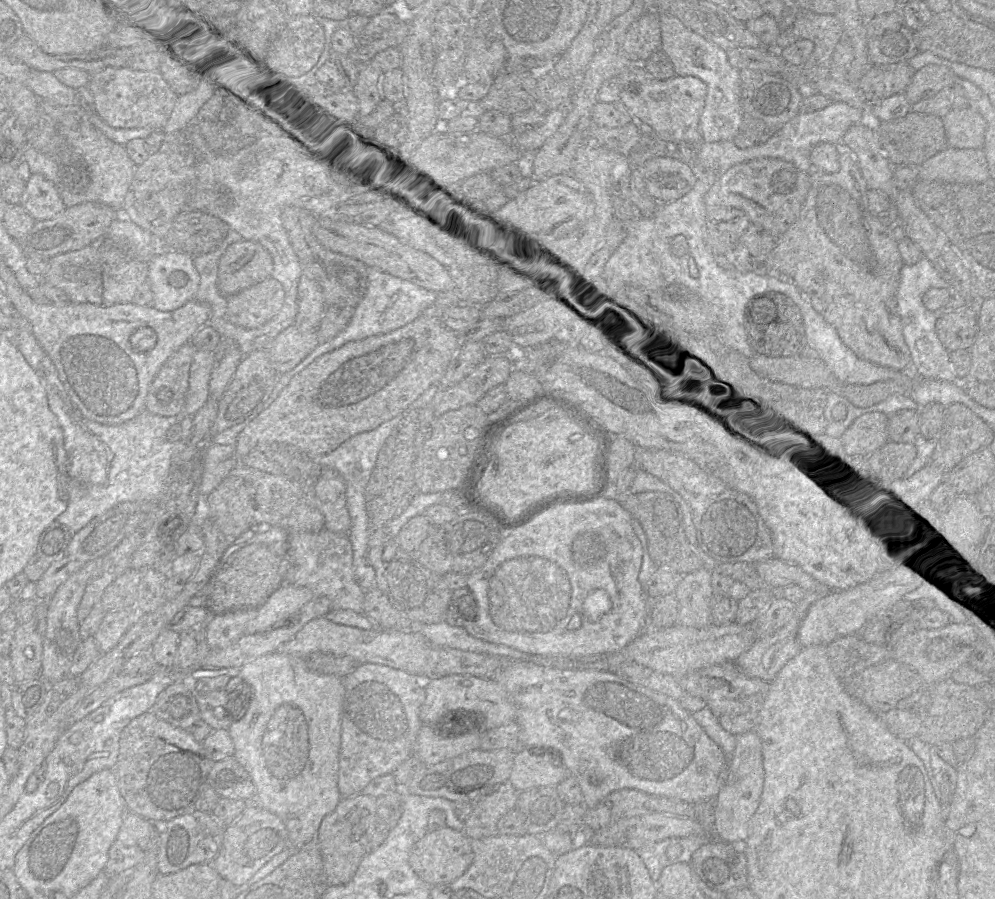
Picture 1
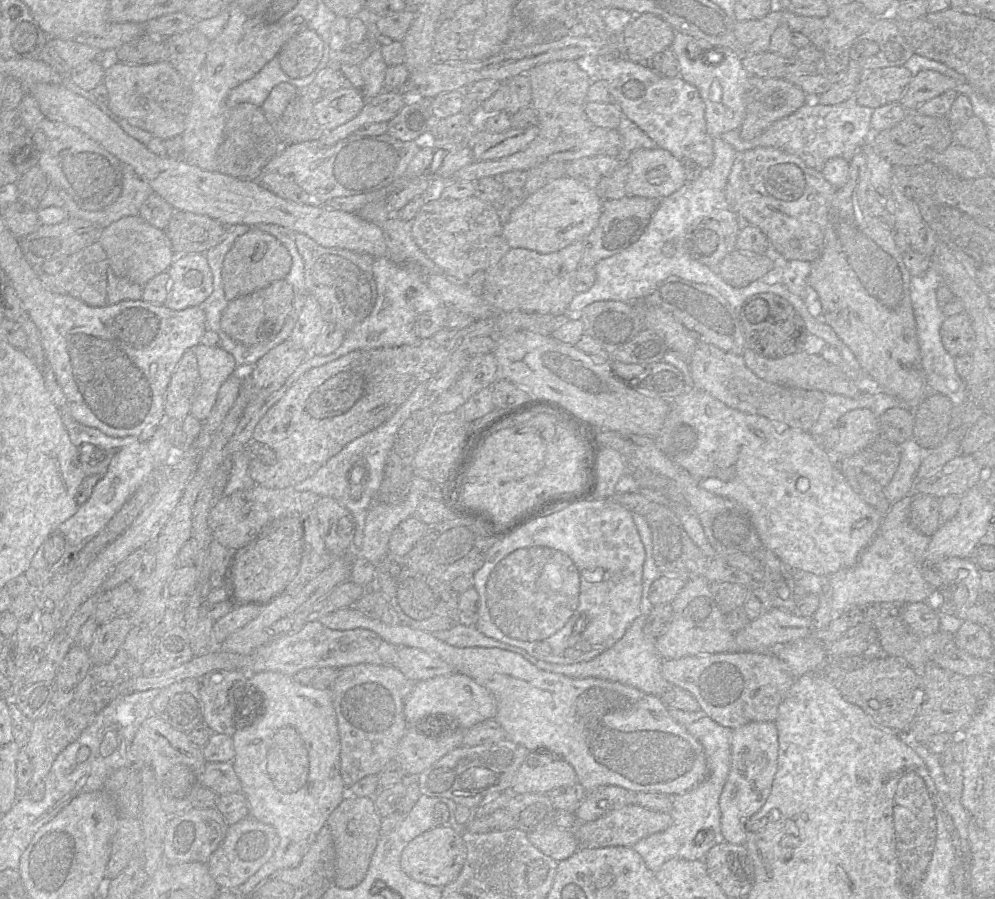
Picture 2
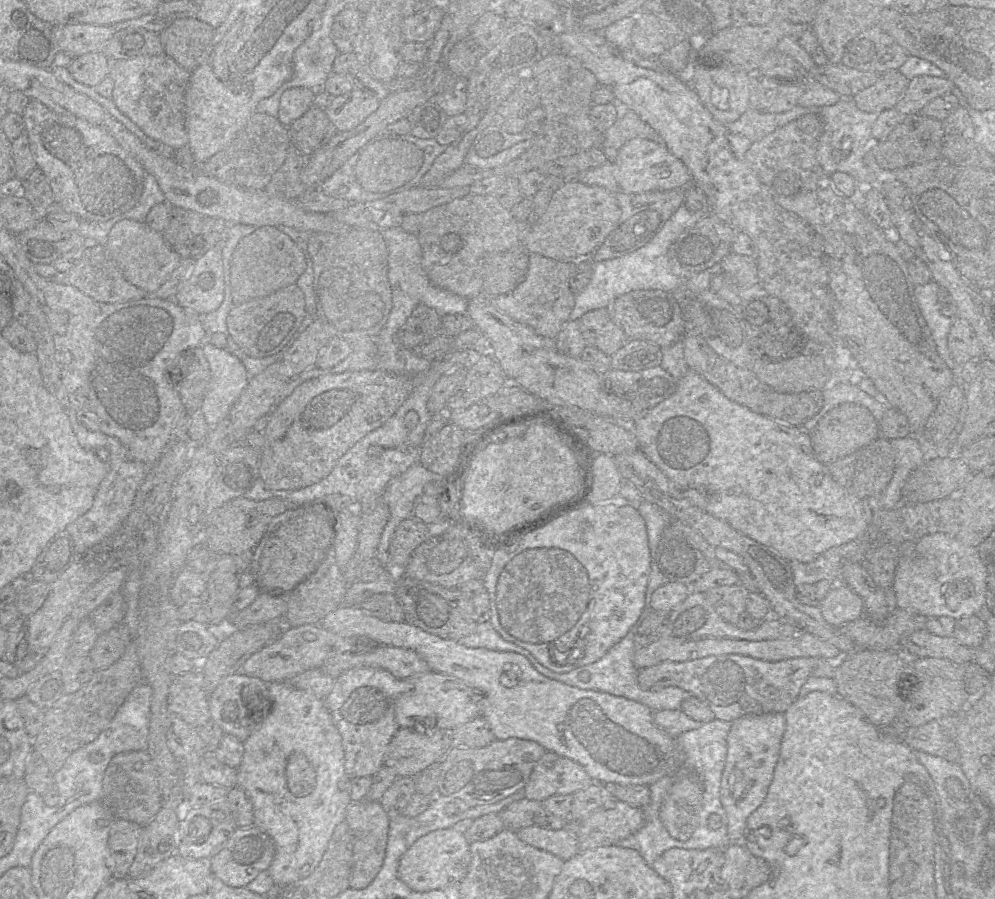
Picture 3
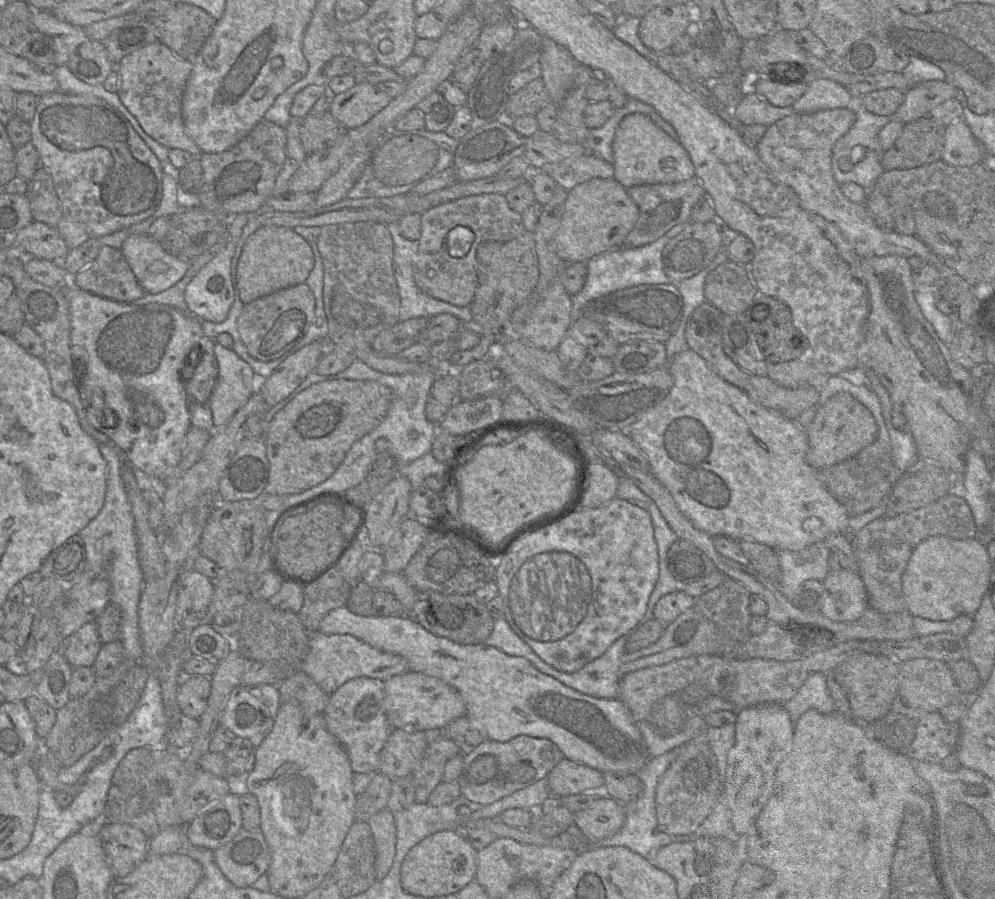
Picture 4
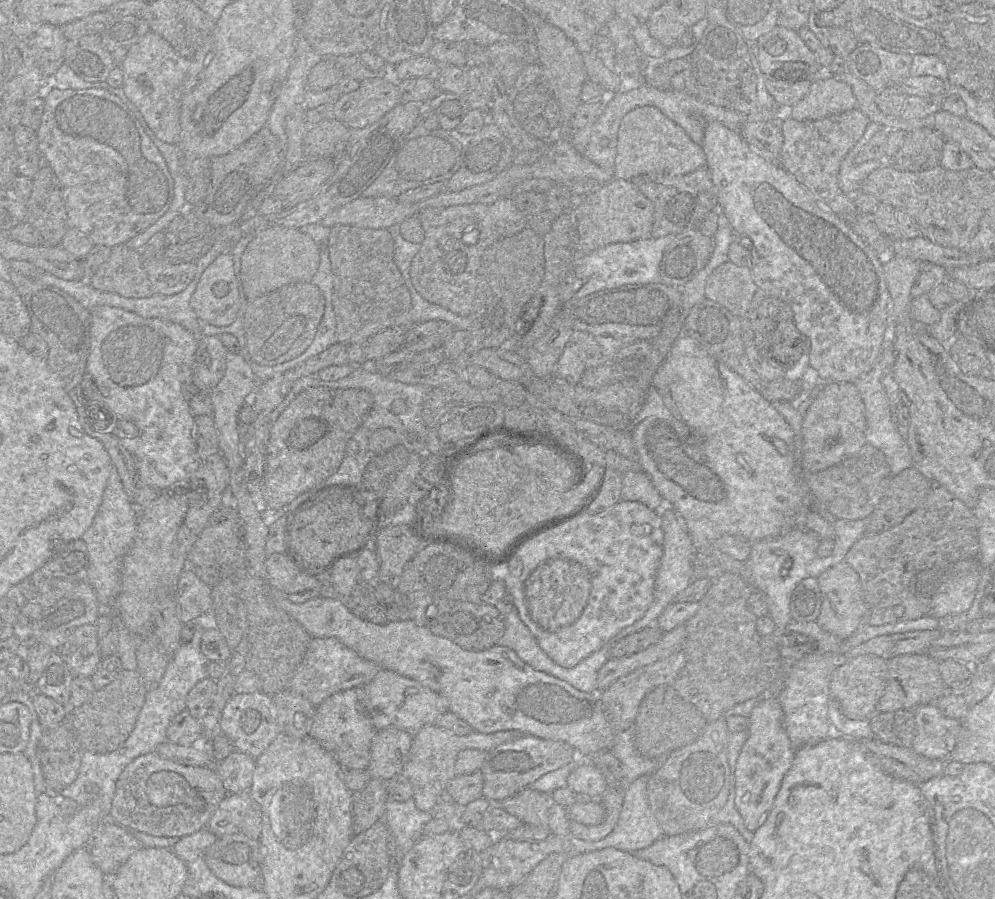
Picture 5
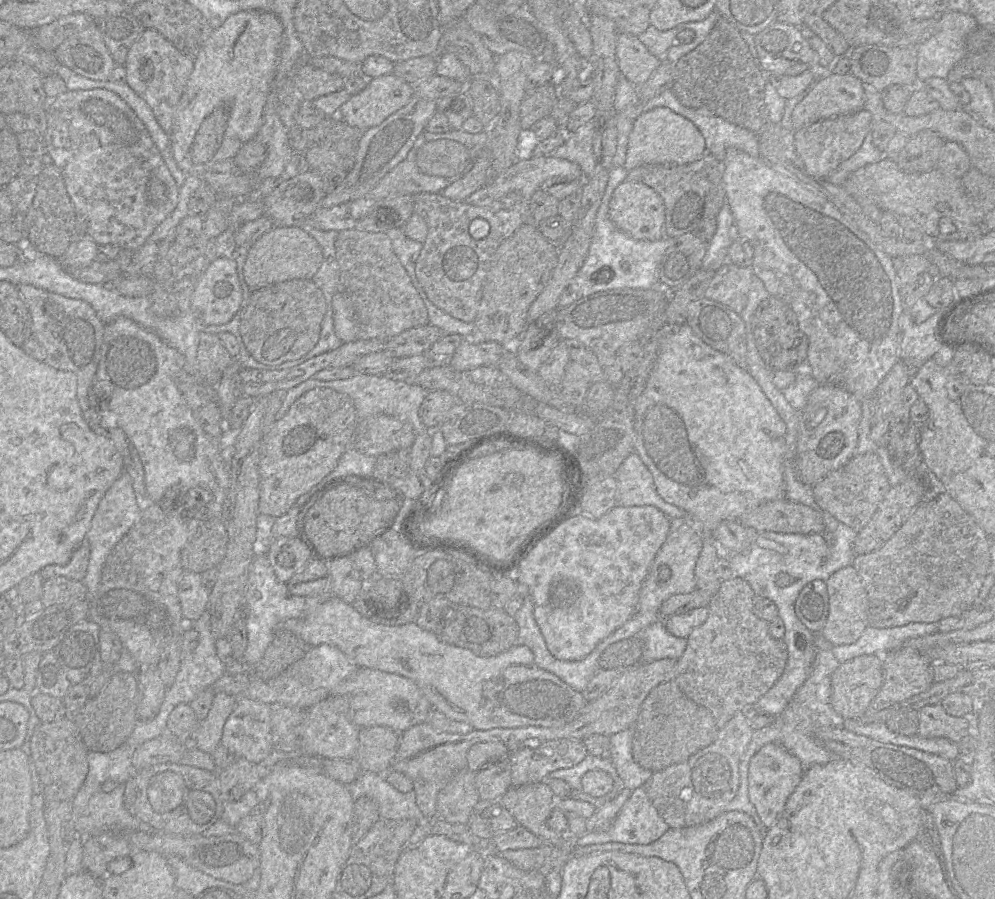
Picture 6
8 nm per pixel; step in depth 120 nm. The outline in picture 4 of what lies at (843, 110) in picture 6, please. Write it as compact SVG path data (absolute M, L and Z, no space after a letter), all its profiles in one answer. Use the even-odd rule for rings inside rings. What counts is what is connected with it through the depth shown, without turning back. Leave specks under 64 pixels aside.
M816 78L791 107L796 113L814 113L850 108L855 105L856 100L845 86L832 80Z

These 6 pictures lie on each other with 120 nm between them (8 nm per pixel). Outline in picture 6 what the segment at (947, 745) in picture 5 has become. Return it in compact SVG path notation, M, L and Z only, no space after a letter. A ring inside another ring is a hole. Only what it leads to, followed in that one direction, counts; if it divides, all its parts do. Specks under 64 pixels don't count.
M940 703L927 705L918 710L918 730L921 738L945 738L959 744L964 738L971 736L970 717L948 715Z

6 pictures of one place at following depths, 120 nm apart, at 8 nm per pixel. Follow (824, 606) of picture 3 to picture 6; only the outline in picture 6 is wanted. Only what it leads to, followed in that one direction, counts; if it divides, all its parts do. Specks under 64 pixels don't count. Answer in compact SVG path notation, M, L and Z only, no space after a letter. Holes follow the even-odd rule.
M852 565L832 573L825 581L828 594L828 616L822 635L832 645L854 643L868 626L868 598L862 580Z

